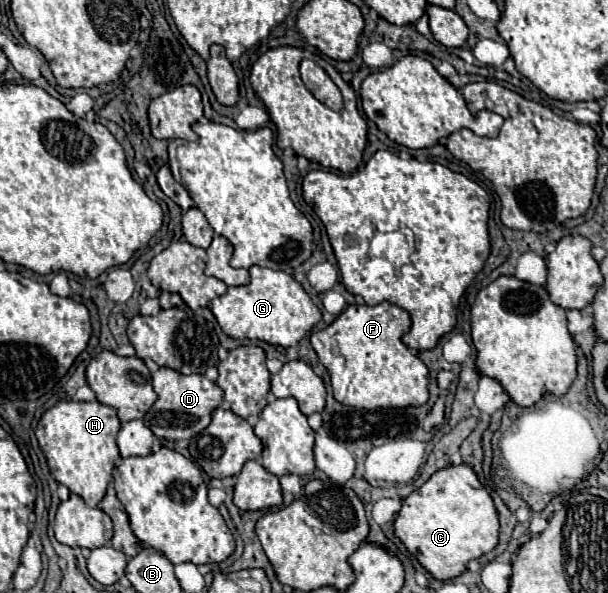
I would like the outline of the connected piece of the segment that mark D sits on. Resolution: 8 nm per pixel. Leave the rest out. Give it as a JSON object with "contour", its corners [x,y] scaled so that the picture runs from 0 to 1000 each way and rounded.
{"contour":[[[265,619],[252,632],[252,656],[258,663],[255,683],[238,700],[238,717],[268,740],[314,740],[327,734],[347,710],[347,693],[357,690],[367,676],[367,659],[357,646],[344,642],[337,632],[298,632],[285,622]]]}

